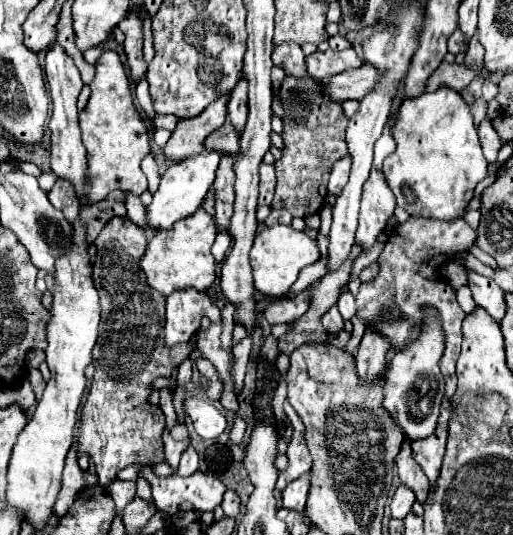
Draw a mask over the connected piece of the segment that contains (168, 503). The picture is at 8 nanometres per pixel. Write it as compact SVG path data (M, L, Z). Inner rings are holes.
M141 466L139 478L145 478L151 484L151 492L157 508L171 516L177 512L177 506L181 502L189 502L199 512L213 510L215 506L221 504L223 494L227 490L217 476L199 470L187 478L177 474L163 478L157 476L151 466Z

